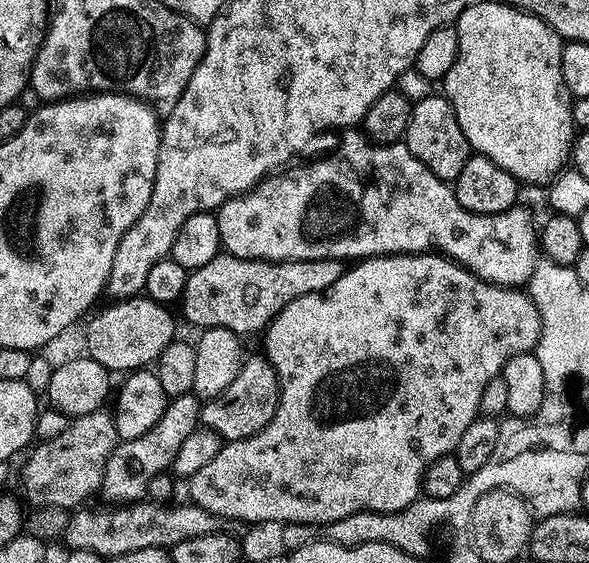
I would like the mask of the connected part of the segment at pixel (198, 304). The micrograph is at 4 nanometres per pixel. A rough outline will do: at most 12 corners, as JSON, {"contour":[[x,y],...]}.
{"contour":[[221,254],[188,273],[196,327],[263,333],[294,298],[324,292],[342,260]]}

